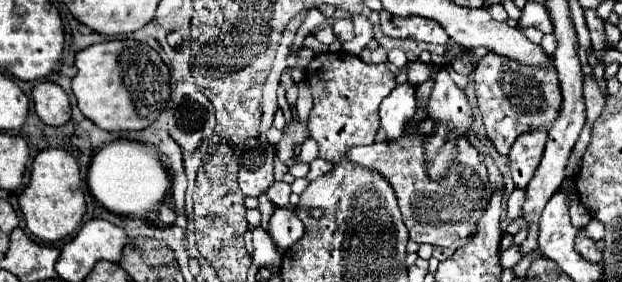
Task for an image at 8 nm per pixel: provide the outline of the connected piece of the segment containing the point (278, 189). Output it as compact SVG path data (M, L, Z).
M274 182L274 184L268 188L266 196L270 198L270 202L272 202L276 208L284 208L284 206L290 204L290 202L288 202L288 198L290 198L290 184L286 184L286 182Z

